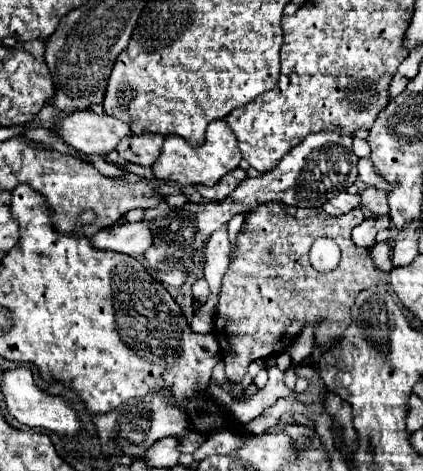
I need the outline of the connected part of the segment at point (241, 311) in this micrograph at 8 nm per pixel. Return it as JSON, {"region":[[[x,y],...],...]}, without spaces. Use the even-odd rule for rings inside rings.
{"region":[[[283,202],[261,204],[245,216],[243,228],[237,236],[235,260],[231,262],[223,278],[223,288],[217,306],[217,316],[221,318],[221,322],[217,324],[217,332],[225,336],[233,336],[233,334],[239,336],[239,338],[217,338],[223,354],[227,378],[233,384],[241,382],[241,378],[247,374],[247,366],[253,360],[259,358],[263,360],[281,354],[293,344],[295,336],[307,326],[315,328],[317,348],[329,348],[341,340],[341,334],[351,324],[351,306],[355,304],[359,292],[375,286],[377,282],[377,268],[369,256],[369,250],[359,248],[351,242],[351,230],[363,220],[365,220],[365,212],[361,208],[355,208],[343,216],[327,216],[327,214],[319,214],[313,208],[297,208],[297,206],[287,206]],[[319,236],[327,236],[335,240],[341,248],[339,266],[327,274],[317,272],[309,262],[309,248]]]}

